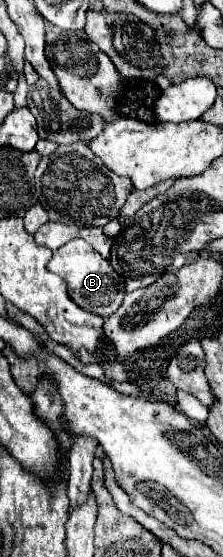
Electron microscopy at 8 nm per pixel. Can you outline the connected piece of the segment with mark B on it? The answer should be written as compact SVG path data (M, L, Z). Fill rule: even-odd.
M72 239L66 245L62 245L58 251L54 251L54 257L50 259L48 269L66 281L68 295L78 307L82 307L90 313L96 313L102 319L110 317L122 305L122 299L126 295L124 279L112 269L108 259L104 259L100 253L96 253L86 241Z

